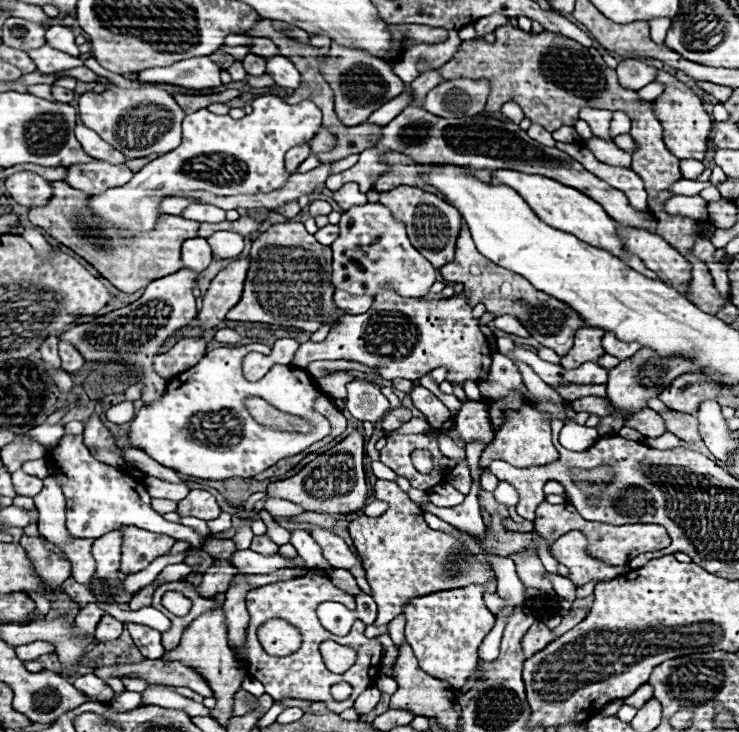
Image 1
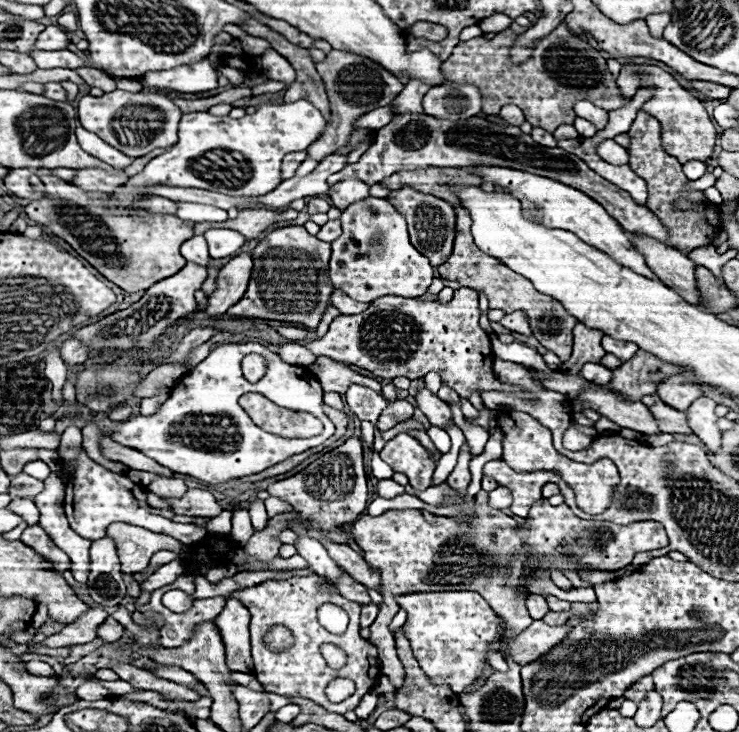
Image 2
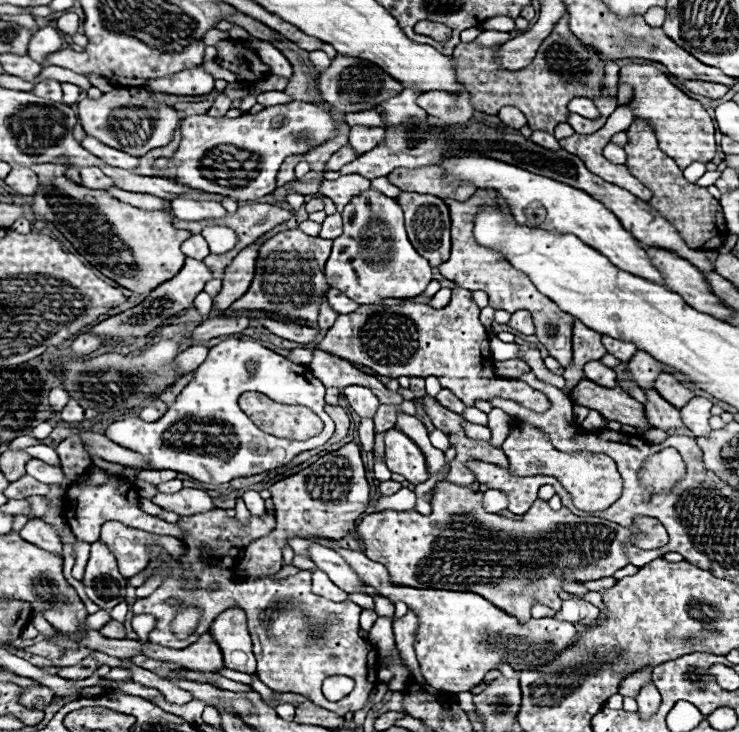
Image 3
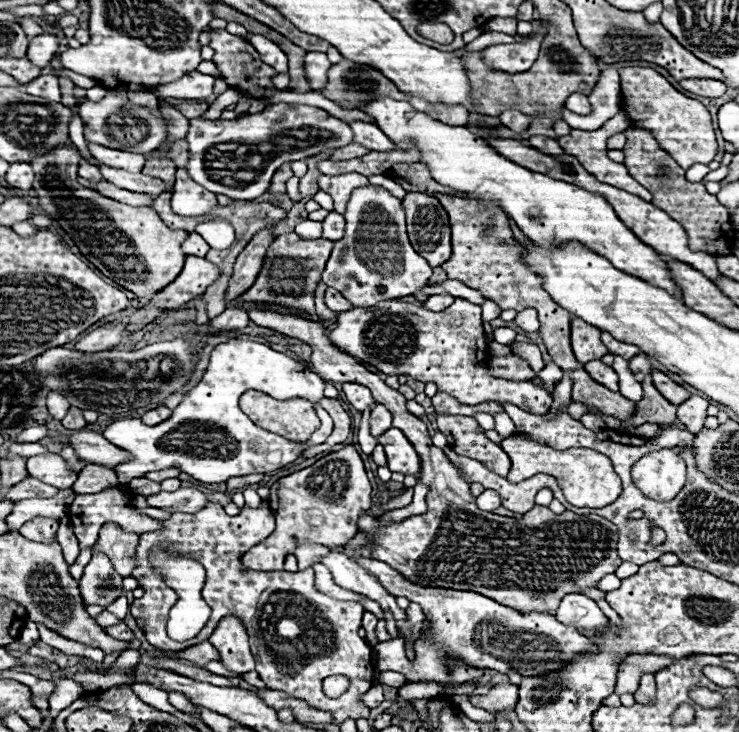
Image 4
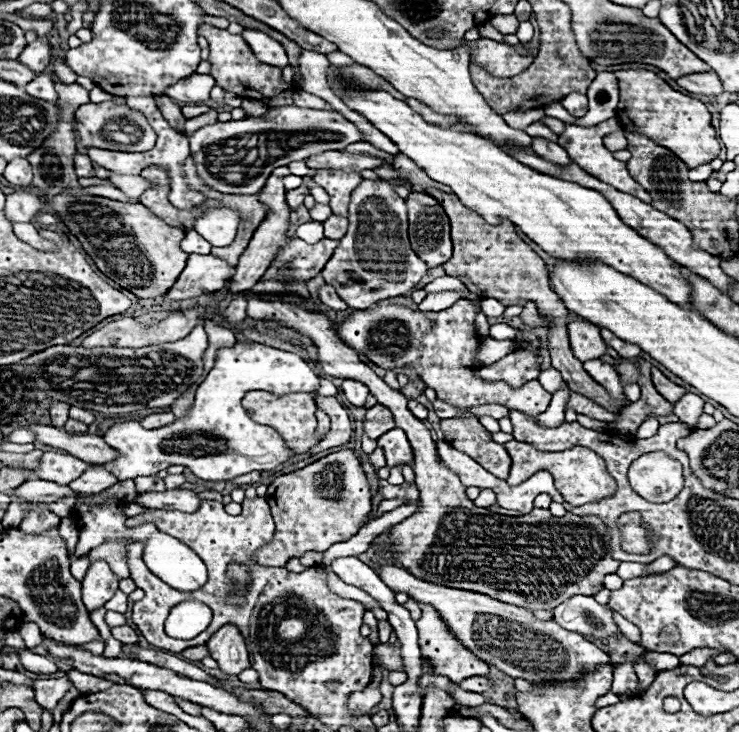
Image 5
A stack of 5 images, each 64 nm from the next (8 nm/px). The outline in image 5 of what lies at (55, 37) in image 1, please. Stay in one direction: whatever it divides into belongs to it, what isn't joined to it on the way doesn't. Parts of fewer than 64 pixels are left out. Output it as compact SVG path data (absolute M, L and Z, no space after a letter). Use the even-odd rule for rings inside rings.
M36 40L36 42L28 44L28 46L22 50L18 62L24 64L24 66L28 66L28 68L30 68L32 72L36 72L36 74L42 74L44 68L50 64L50 50L48 50L48 46L46 46L44 42Z

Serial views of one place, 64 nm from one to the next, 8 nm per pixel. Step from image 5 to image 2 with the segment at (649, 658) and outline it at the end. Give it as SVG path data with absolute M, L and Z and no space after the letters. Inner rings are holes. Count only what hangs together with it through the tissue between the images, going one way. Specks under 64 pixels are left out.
M644 676L644 678L636 680L636 682L624 692L624 698L634 700L634 702L640 702L640 700L646 696L646 690L652 690L652 688L654 688L652 676Z

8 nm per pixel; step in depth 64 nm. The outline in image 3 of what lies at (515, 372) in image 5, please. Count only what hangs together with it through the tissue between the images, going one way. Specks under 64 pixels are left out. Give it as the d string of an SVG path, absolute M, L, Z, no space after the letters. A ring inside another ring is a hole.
M498 360L494 362L494 372L496 376L502 376L502 378L518 378L526 372L530 372L528 364L524 360Z

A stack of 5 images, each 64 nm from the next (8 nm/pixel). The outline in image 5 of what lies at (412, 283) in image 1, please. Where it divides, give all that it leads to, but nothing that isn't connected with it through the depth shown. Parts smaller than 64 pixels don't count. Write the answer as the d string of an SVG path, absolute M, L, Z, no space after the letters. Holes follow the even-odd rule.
M362 180L352 192L350 226L340 246L322 270L326 284L334 286L348 308L366 310L372 304L404 296L426 276L426 264L412 252L408 242L406 200L386 180Z

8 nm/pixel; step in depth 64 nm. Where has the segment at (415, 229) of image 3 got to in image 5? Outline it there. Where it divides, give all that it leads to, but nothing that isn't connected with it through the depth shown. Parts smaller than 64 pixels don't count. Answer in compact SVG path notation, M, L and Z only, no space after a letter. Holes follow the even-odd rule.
M412 192L406 198L406 206L408 206L408 220L410 220L410 242L418 258L422 258L424 264L428 264L428 268L436 268L448 262L452 256L450 222L442 206L438 204L438 200L434 200L432 196L426 196L424 192Z

